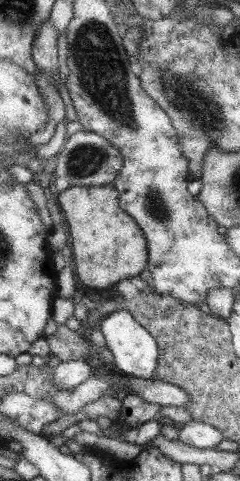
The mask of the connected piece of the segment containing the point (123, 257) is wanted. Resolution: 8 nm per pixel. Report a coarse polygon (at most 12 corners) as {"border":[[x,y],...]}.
{"border":[[112,184],[57,192],[76,277],[116,286],[146,267]]}

